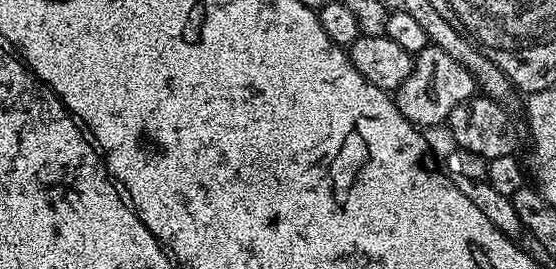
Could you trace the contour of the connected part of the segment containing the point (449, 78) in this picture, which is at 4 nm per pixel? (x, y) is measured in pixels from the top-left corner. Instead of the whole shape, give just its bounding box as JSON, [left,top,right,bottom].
[395,45,478,129]

